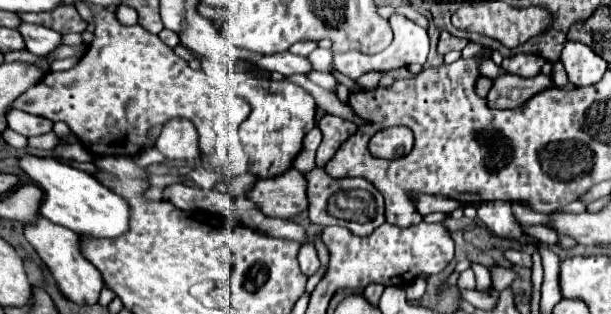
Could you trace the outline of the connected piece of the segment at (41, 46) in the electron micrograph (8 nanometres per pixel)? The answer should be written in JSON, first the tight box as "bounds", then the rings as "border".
{"bounds":[19,23,61,55],"border":[[[21,23],[19,25],[19,33],[25,39],[25,45],[31,53],[35,55],[49,55],[59,43],[61,43],[61,35],[53,29],[47,29],[43,25],[33,25],[33,23]]]}

